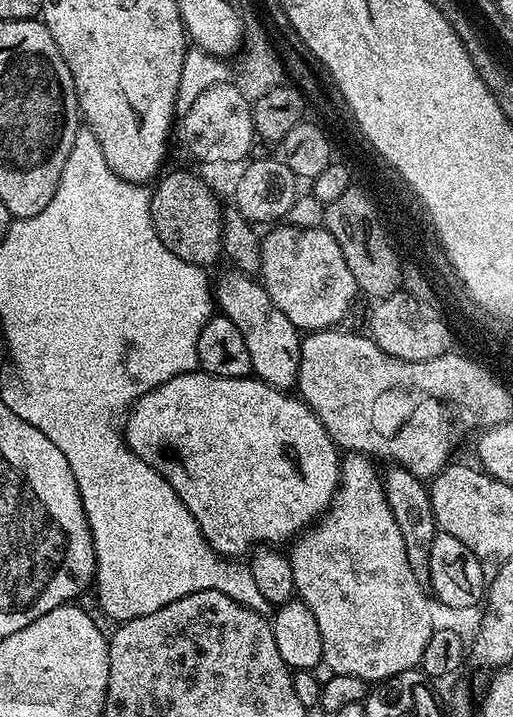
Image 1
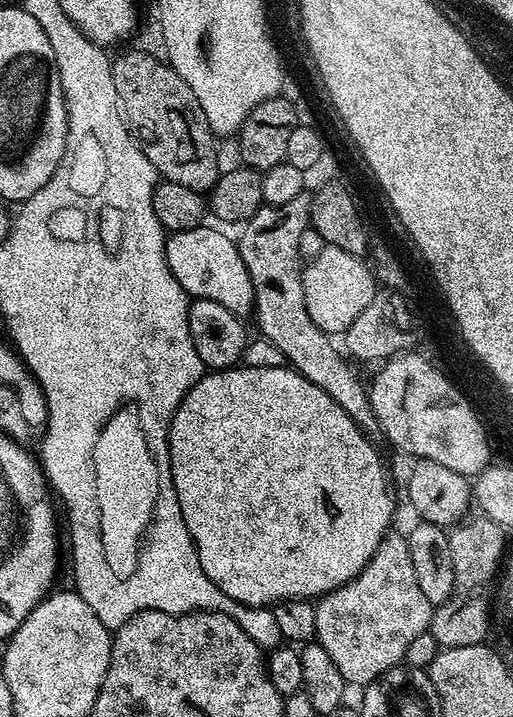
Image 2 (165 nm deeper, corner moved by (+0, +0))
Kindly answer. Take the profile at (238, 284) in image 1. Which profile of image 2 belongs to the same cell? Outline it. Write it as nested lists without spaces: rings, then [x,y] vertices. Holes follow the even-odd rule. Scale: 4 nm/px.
[[[207,226],[171,233],[164,242],[164,257],[174,278],[178,278],[178,286],[189,297],[218,302],[218,306],[226,306],[226,310],[241,318],[253,315],[254,282],[246,262],[242,262],[239,243],[226,233]]]

